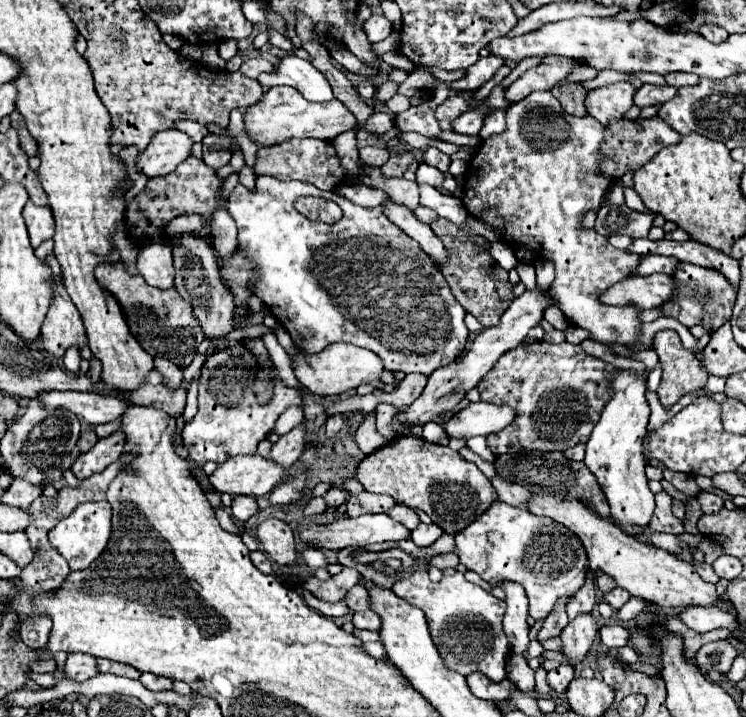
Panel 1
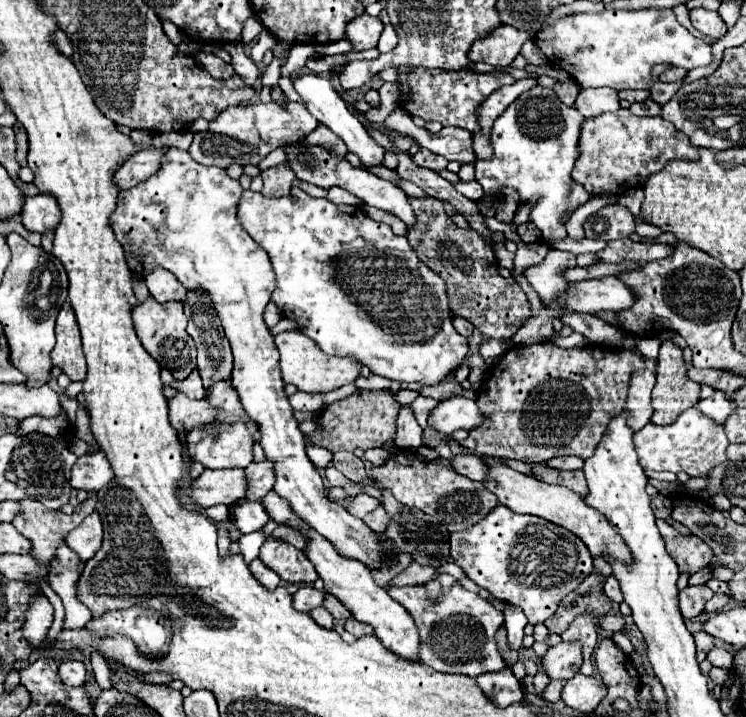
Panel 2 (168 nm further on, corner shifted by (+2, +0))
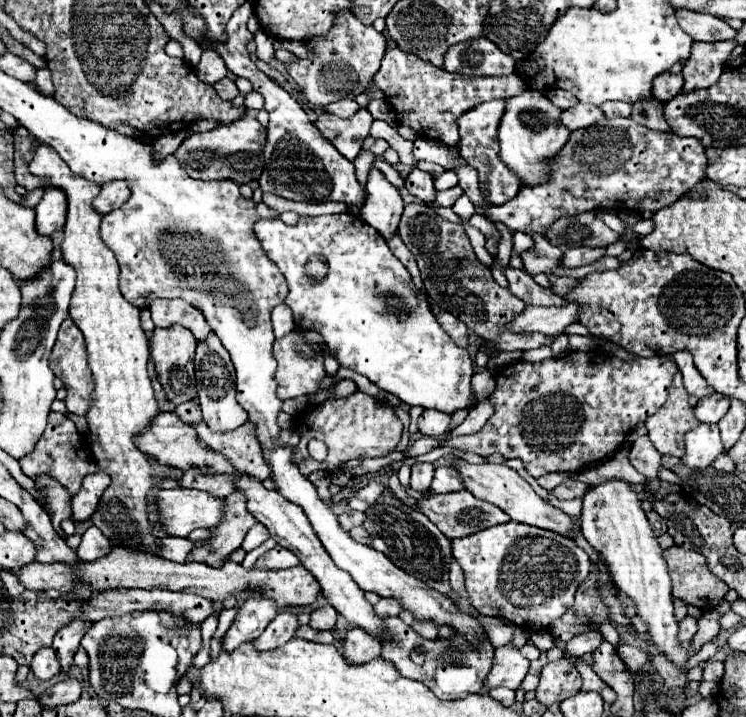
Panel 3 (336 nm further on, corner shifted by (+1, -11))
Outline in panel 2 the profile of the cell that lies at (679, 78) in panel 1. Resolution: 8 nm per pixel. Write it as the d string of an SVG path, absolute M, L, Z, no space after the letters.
M668 68L666 72L660 74L660 82L678 82L686 76L684 68Z

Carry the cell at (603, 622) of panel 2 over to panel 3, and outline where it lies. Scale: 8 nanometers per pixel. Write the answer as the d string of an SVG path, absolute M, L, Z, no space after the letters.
M589 631L585 635L577 635L567 643L567 653L571 657L583 657L587 653L593 653L603 643L601 631Z

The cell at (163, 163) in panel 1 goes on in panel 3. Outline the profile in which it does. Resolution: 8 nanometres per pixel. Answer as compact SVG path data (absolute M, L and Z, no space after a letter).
M119 179L119 181L109 181L101 187L101 193L95 197L95 209L103 211L107 215L109 211L121 207L129 199L129 183Z

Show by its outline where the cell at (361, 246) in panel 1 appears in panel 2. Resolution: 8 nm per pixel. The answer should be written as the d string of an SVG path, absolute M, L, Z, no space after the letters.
M292 186L290 194L284 198L264 198L258 192L246 190L238 204L238 220L244 226L244 230L268 252L268 256L272 260L272 266L274 266L274 272L278 278L278 286L272 294L272 300L280 306L284 318L296 320L298 328L306 336L310 336L322 348L322 352L332 354L332 356L354 356L356 360L362 360L362 364L368 366L370 372L376 376L396 380L396 382L422 382L426 386L440 384L450 372L458 370L458 366L466 358L468 340L464 336L460 336L452 326L452 312L448 308L448 296L446 296L446 286L444 286L442 278L418 260L418 256L410 248L406 236L396 236L386 224L374 222L370 216L366 216L366 212L360 206L332 204L326 198L312 198L306 192L302 192L298 186Z

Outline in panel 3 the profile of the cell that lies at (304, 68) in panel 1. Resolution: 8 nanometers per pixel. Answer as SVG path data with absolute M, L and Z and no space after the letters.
M371 167L365 187L369 189L369 203L365 203L357 211L357 217L361 217L385 239L389 239L389 235L397 231L397 223L405 207L403 197L399 189L391 185L377 167Z

